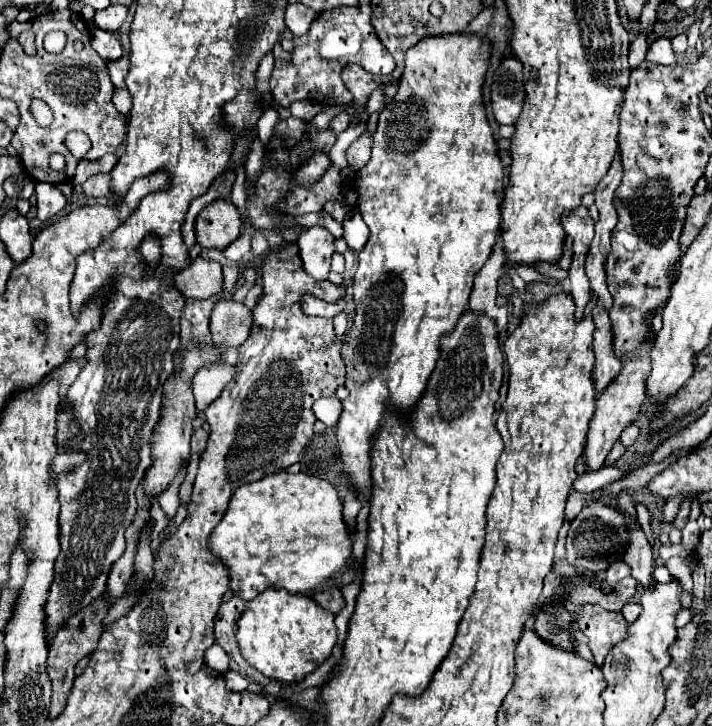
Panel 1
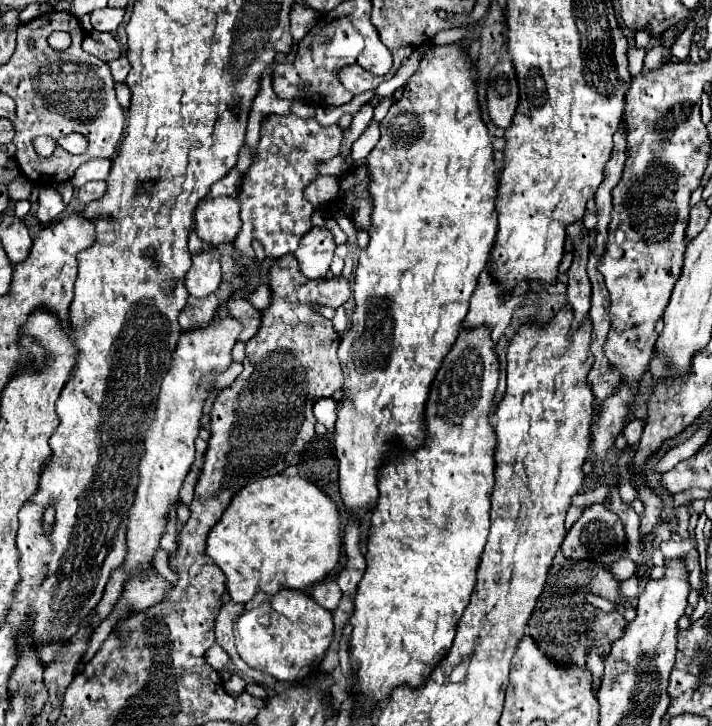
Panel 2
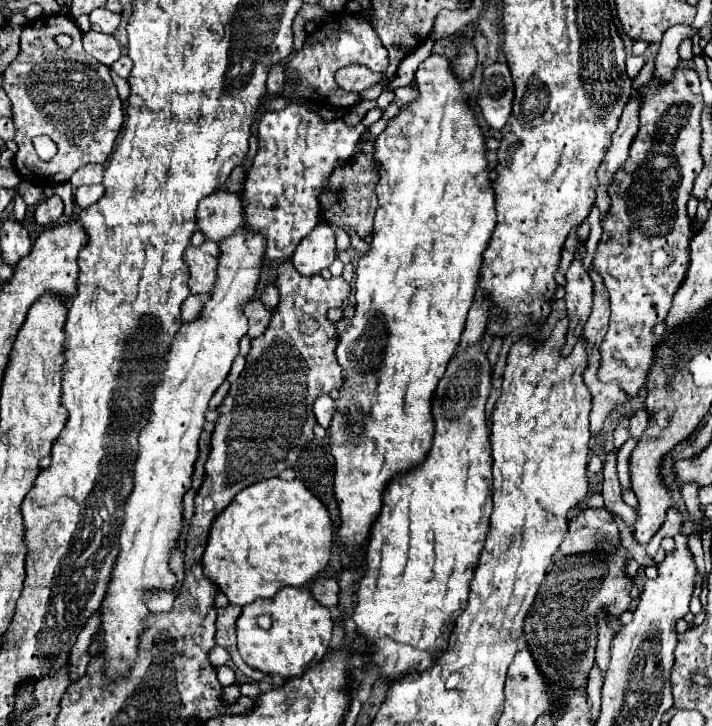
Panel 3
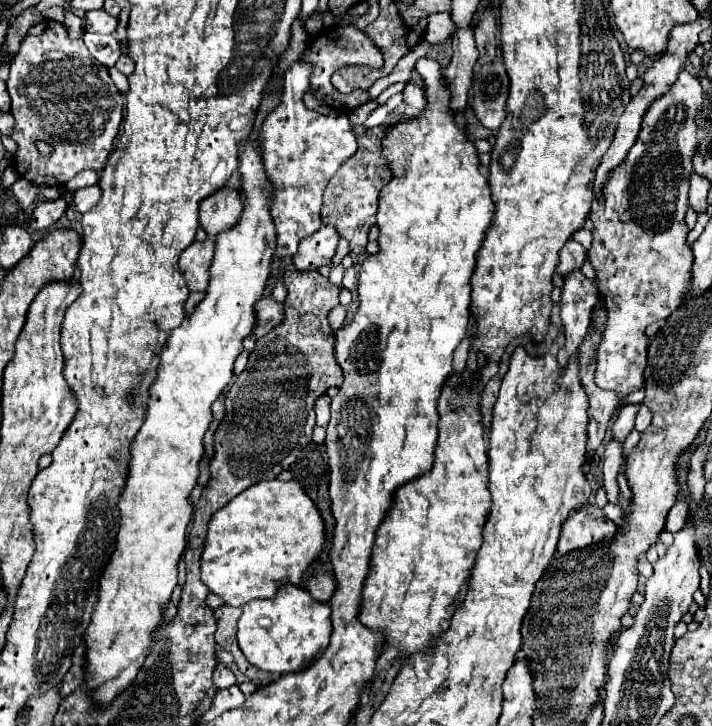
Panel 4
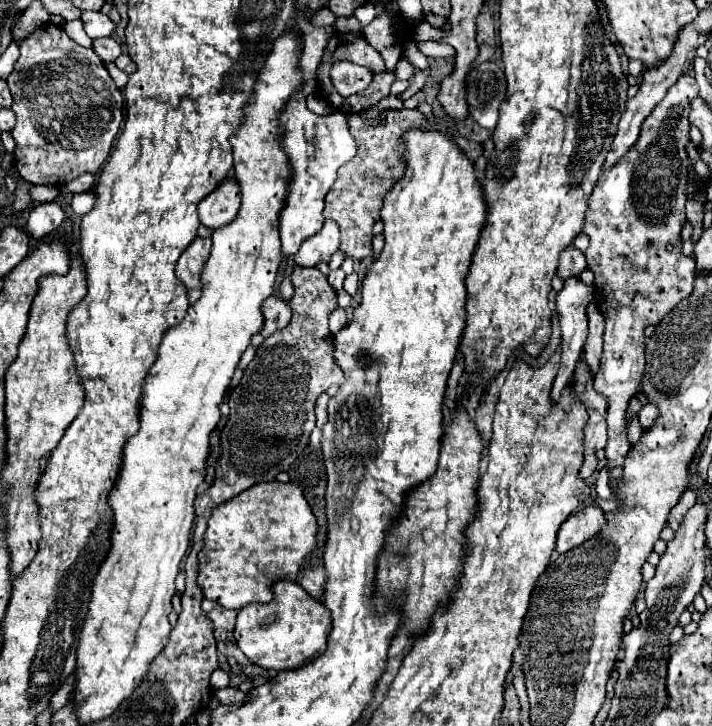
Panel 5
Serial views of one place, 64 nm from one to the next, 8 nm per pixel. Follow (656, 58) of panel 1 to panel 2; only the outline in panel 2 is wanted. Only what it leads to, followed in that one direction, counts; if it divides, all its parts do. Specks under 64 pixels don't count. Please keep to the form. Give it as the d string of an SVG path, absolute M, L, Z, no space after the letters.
M654 46L646 52L646 60L644 60L644 70L642 72L650 72L654 68L662 66L662 56L664 56L664 46Z

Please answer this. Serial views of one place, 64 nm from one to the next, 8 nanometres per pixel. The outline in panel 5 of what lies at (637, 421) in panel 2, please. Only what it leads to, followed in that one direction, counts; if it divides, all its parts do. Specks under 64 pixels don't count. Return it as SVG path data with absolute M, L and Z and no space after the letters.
M644 404L642 406L642 410L638 412L638 418L640 418L640 424L642 424L642 428L648 428L656 418L658 418L658 406L654 406L654 404Z

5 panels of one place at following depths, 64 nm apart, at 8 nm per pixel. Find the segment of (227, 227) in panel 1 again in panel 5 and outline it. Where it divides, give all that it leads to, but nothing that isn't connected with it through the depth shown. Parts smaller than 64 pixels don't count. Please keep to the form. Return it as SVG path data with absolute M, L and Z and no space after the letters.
M230 174L214 192L210 192L200 204L198 204L198 214L200 222L206 228L222 228L228 222L236 218L236 212L240 208L240 186L236 184L234 176Z

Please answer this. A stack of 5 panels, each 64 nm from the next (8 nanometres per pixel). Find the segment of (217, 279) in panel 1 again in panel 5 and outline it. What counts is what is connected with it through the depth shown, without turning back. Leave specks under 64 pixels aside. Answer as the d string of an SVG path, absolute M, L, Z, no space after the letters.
M196 236L194 242L182 252L178 264L176 264L176 276L186 288L202 288L200 274L202 268L210 256L212 240L210 238L200 238Z

